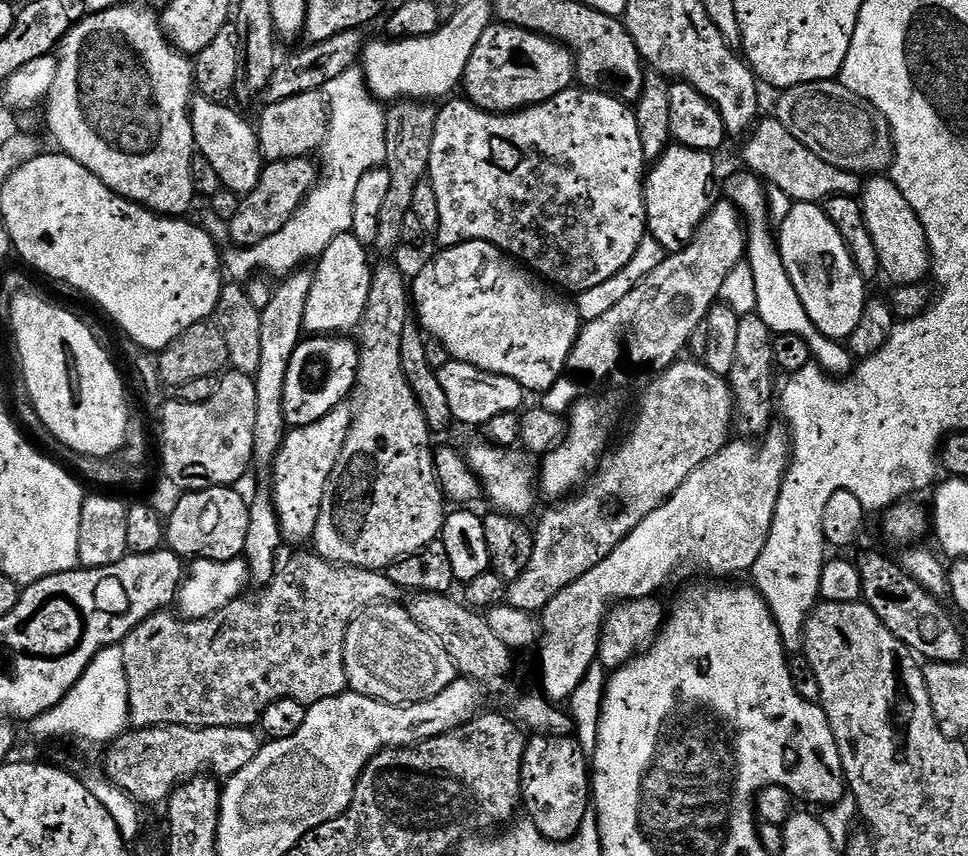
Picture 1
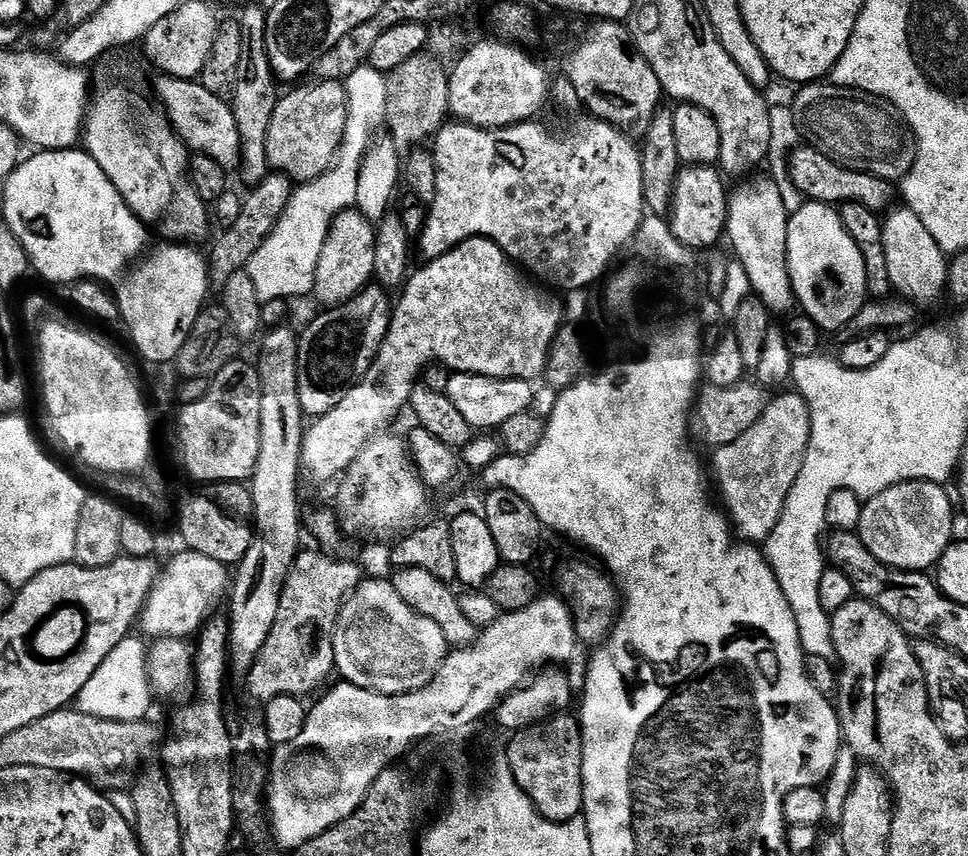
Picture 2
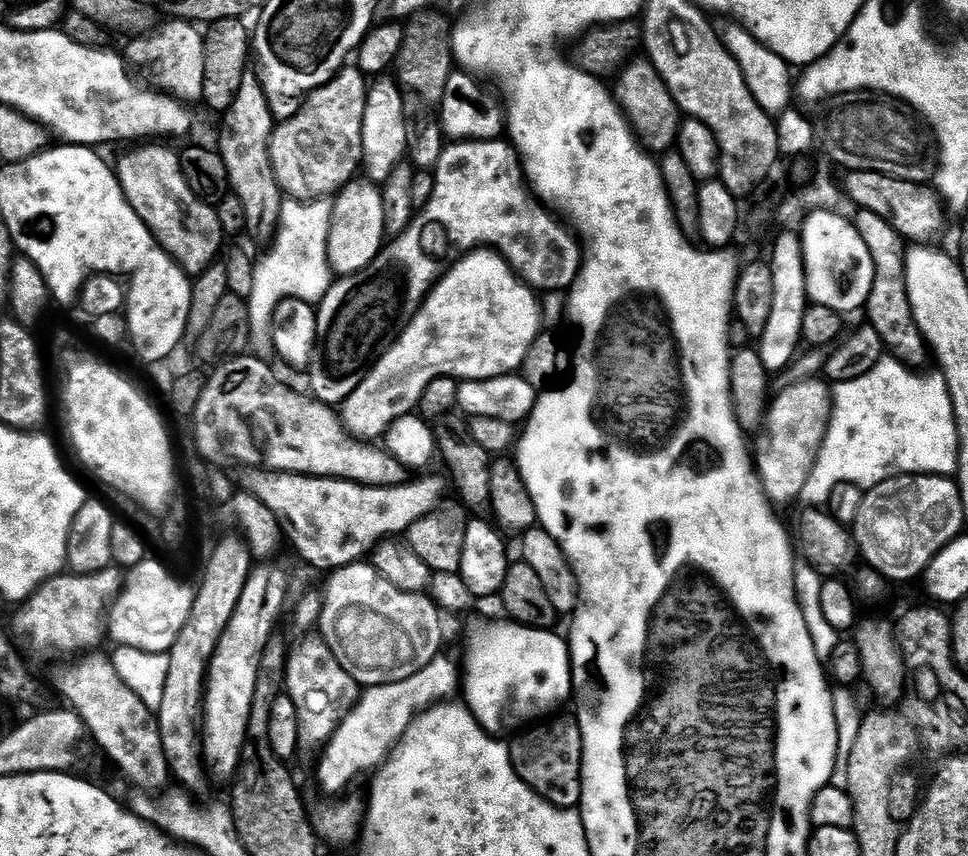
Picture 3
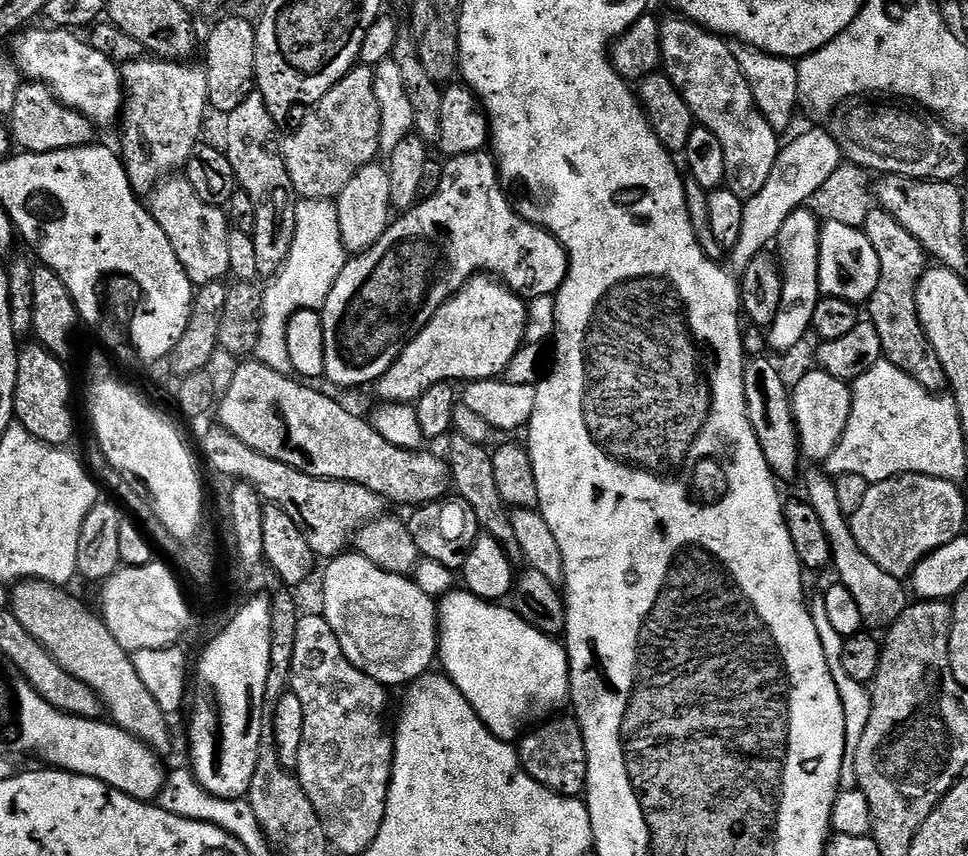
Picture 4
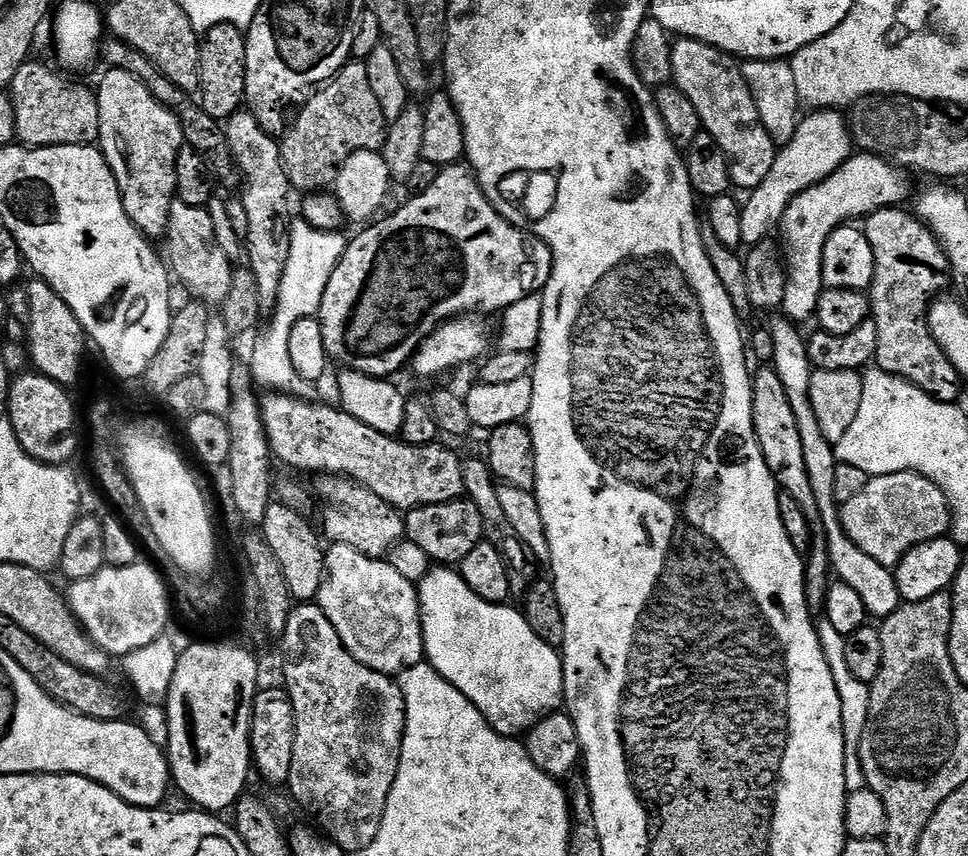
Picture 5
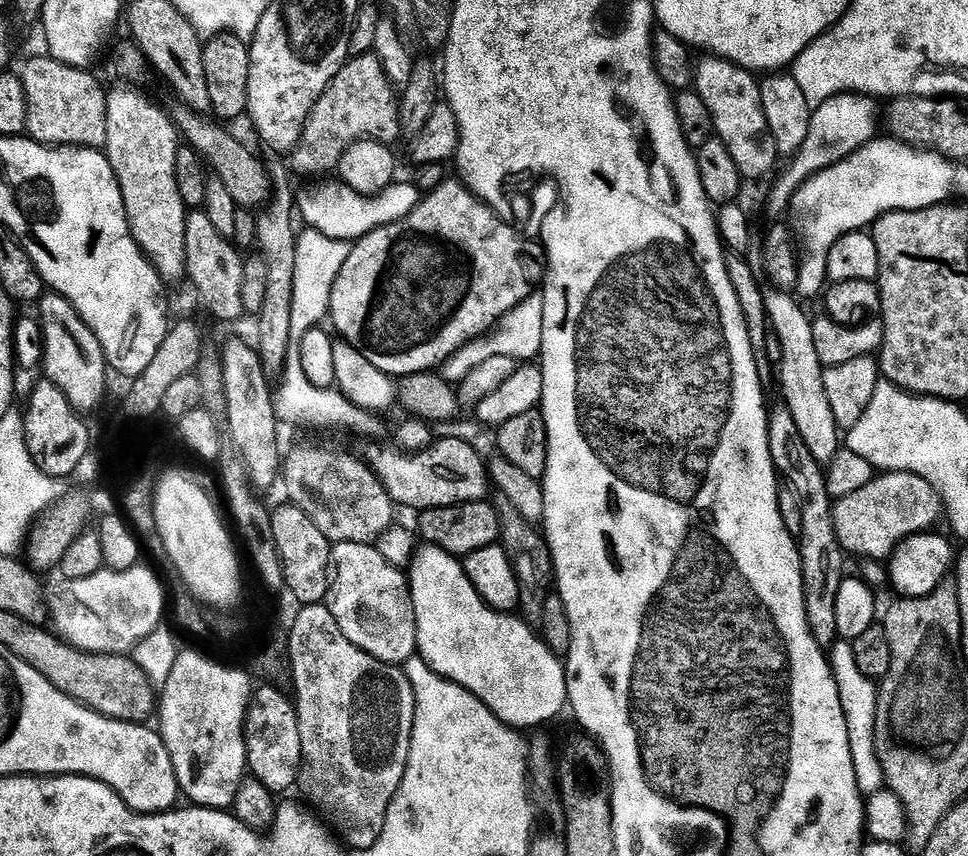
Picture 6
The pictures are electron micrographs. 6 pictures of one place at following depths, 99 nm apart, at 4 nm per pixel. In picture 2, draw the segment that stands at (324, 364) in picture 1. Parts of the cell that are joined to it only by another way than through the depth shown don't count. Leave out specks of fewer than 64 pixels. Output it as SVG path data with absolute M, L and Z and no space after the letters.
M380 286L363 288L358 295L350 298L344 304L324 310L324 313L305 330L304 336L302 332L299 337L298 398L300 399L300 409L303 410L305 417L324 416L330 410L334 410L334 406L338 406L338 402L342 402L342 398L346 398L346 394L350 394L350 390L354 390L354 386L358 386L358 382L370 370L370 366L376 361L378 350L386 338L388 327L392 324L394 304L391 299L388 301L387 295L389 296L389 293Z

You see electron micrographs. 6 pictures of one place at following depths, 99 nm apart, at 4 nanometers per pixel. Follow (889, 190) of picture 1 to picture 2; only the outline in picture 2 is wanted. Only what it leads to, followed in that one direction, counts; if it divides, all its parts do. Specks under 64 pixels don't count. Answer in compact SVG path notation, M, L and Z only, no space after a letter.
M896 206L883 217L881 238L886 254L889 282L899 295L923 306L945 295L948 286L946 254L938 246L934 234L922 226L922 218L906 206Z

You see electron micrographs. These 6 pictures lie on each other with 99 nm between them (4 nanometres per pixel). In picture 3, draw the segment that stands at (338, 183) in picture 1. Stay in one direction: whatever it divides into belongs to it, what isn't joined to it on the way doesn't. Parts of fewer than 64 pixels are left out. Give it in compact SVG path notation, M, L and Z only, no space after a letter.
M285 199L278 208L278 223L274 228L276 237L272 249L261 260L255 261L254 290L248 295L248 315L257 321L271 321L276 307L283 300L305 300L319 305L334 283L334 273L328 264L328 239L332 221L332 200Z

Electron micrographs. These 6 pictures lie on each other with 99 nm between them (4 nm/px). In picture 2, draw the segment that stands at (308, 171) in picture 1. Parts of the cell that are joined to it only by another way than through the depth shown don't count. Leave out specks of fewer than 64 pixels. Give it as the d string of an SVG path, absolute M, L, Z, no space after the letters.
M269 174L263 182L255 185L249 191L252 193L244 196L242 214L238 214L237 220L221 231L224 233L216 241L214 241L215 239L211 241L211 244L213 243L212 253L207 253L206 263L208 278L213 289L224 289L226 282L233 274L247 269L250 258L254 258L258 246L262 246L262 242L266 242L266 238L270 238L278 218L282 218L282 210L286 210L286 206L290 202L293 187L293 181L289 180L287 176Z

